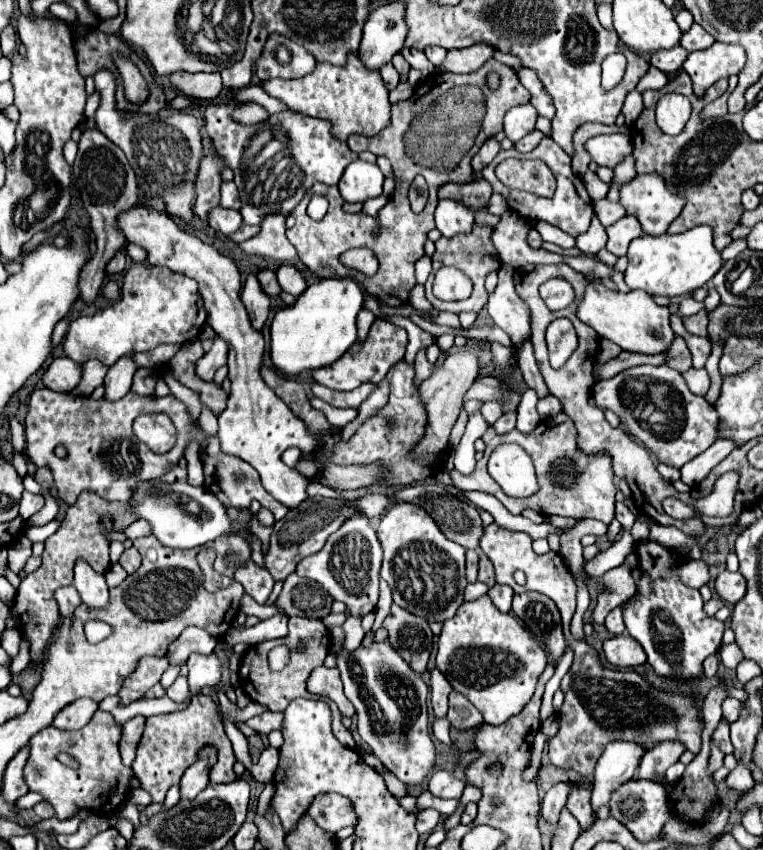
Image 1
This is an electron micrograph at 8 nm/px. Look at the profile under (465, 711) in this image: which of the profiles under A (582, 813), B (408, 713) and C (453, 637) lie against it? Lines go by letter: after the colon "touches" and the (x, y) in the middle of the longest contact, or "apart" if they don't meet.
A: apart
B: apart
C: touches (471, 703)

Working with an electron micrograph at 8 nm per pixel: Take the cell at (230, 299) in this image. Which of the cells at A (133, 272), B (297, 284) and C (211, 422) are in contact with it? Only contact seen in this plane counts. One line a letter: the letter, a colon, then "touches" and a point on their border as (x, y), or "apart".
A: touches (187, 277)
B: apart
C: touches (218, 425)

